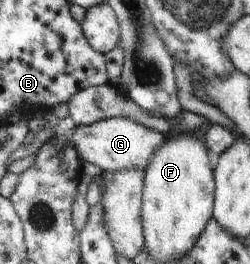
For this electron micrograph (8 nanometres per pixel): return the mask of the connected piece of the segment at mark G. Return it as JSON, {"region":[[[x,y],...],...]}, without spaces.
{"region":[[[113,117],[90,125],[77,125],[70,141],[83,162],[91,162],[103,171],[113,172],[128,168],[134,171],[134,168],[138,168],[144,172],[151,155],[163,144],[164,138],[159,131],[140,125],[131,119]]]}

